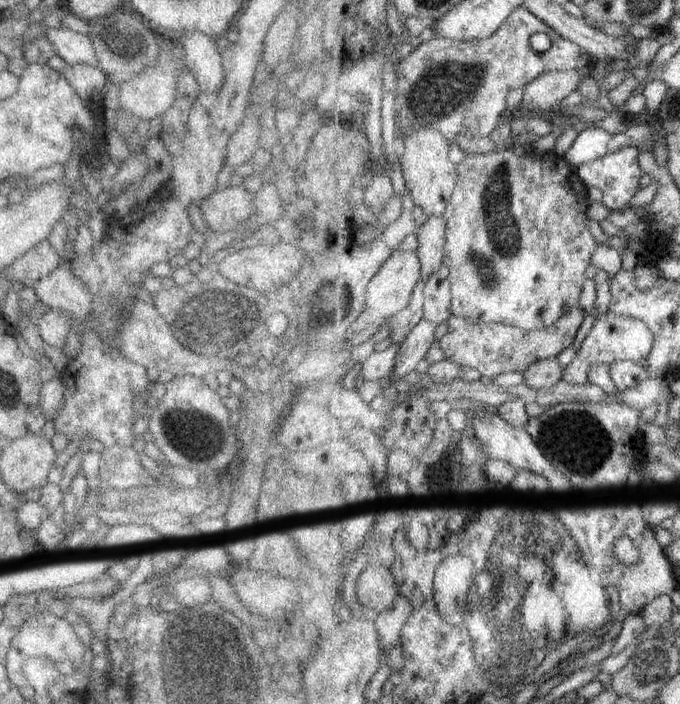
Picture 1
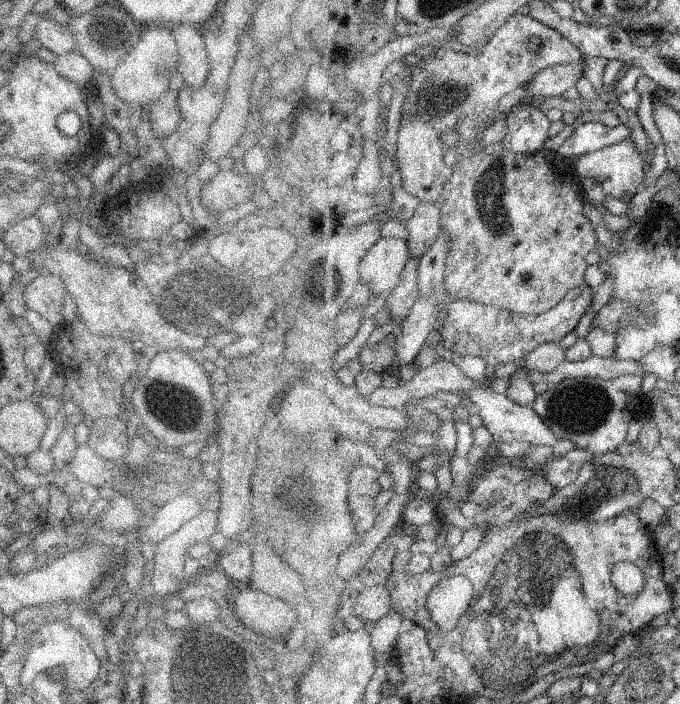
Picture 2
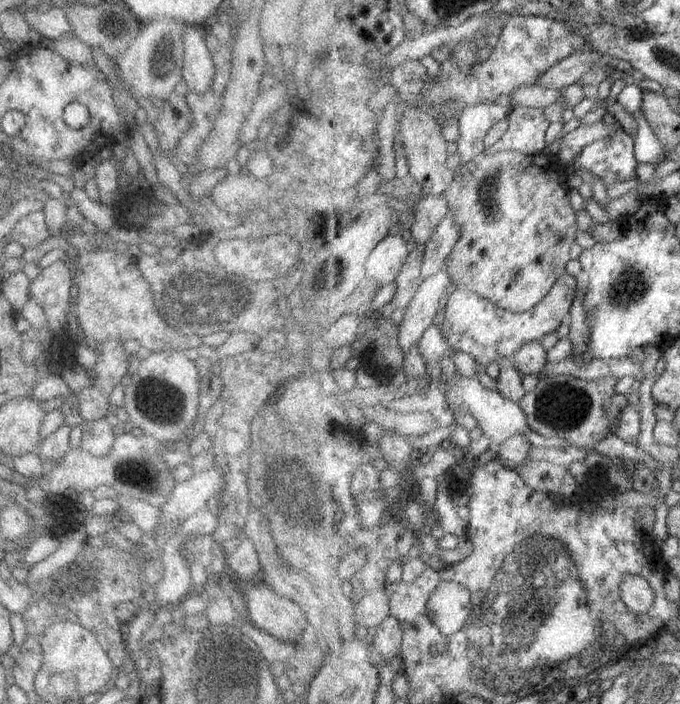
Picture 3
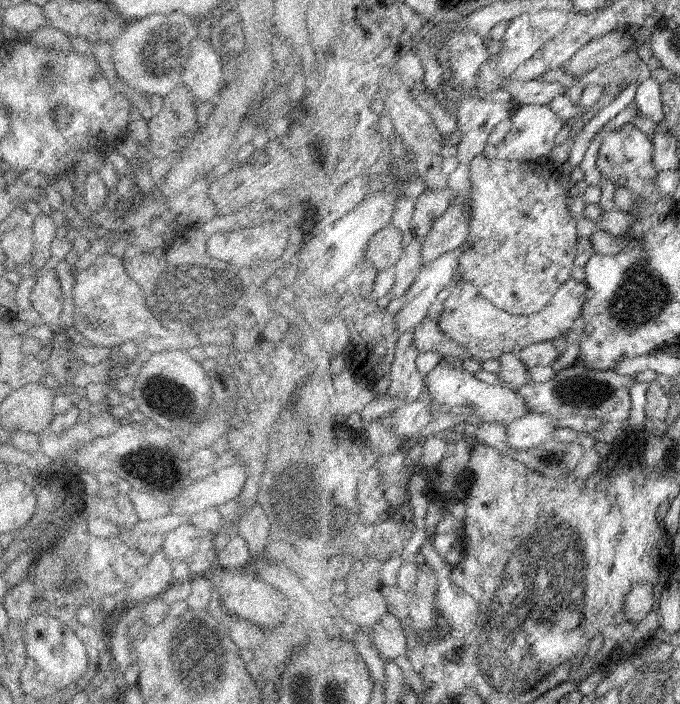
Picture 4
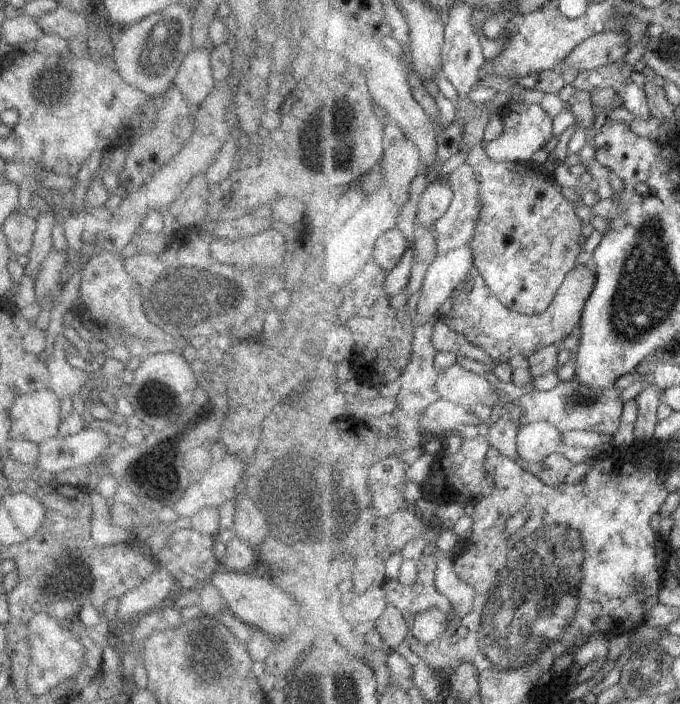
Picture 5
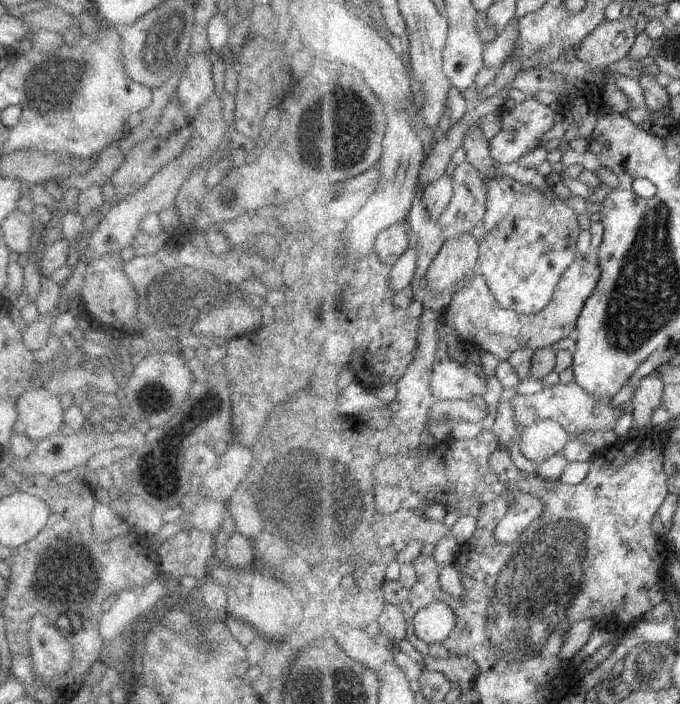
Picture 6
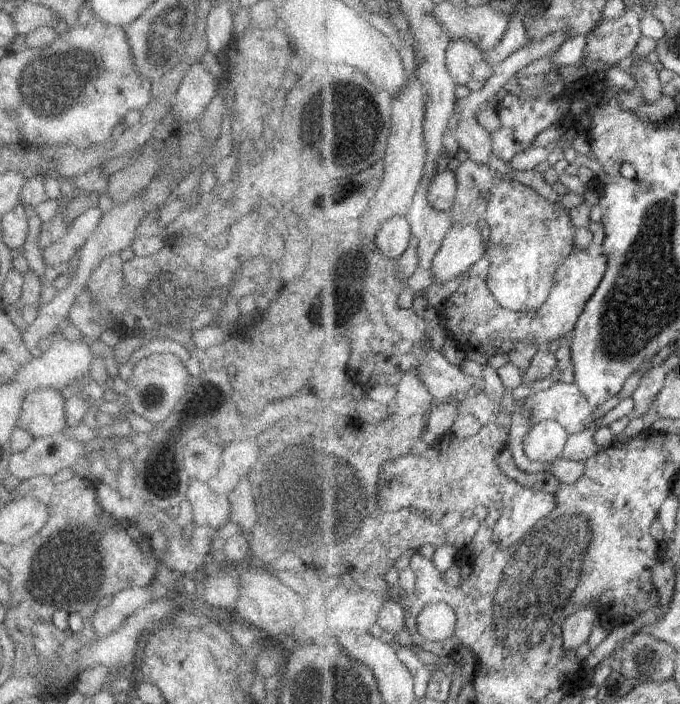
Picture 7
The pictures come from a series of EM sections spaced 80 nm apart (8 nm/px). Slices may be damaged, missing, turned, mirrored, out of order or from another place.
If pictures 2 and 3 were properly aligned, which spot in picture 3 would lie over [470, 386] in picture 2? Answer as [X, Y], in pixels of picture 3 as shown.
[464, 386]

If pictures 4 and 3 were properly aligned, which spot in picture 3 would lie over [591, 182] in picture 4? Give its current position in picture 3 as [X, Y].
[582, 174]

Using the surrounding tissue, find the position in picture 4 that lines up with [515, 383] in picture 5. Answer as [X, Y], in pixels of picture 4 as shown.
[506, 376]

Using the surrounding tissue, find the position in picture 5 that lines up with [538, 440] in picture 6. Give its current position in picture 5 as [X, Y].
[538, 440]

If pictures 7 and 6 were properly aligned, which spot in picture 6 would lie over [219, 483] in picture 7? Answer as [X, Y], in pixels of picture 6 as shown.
[219, 483]

